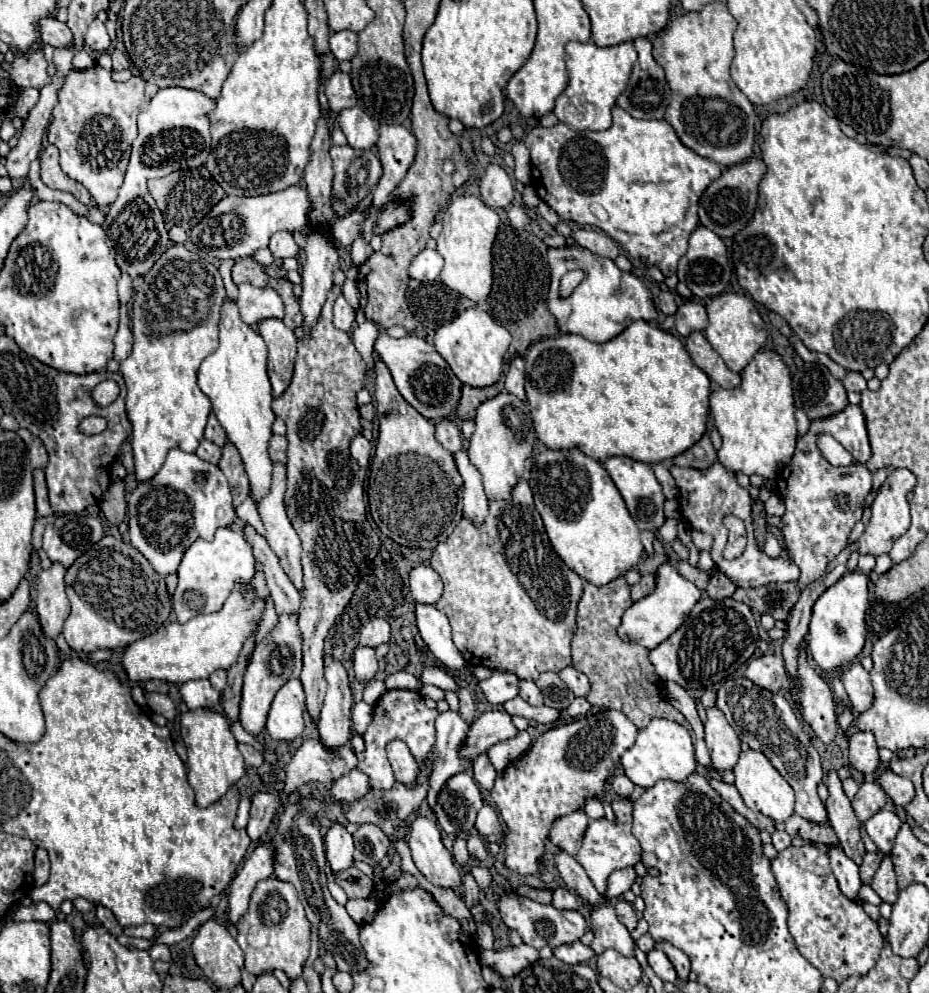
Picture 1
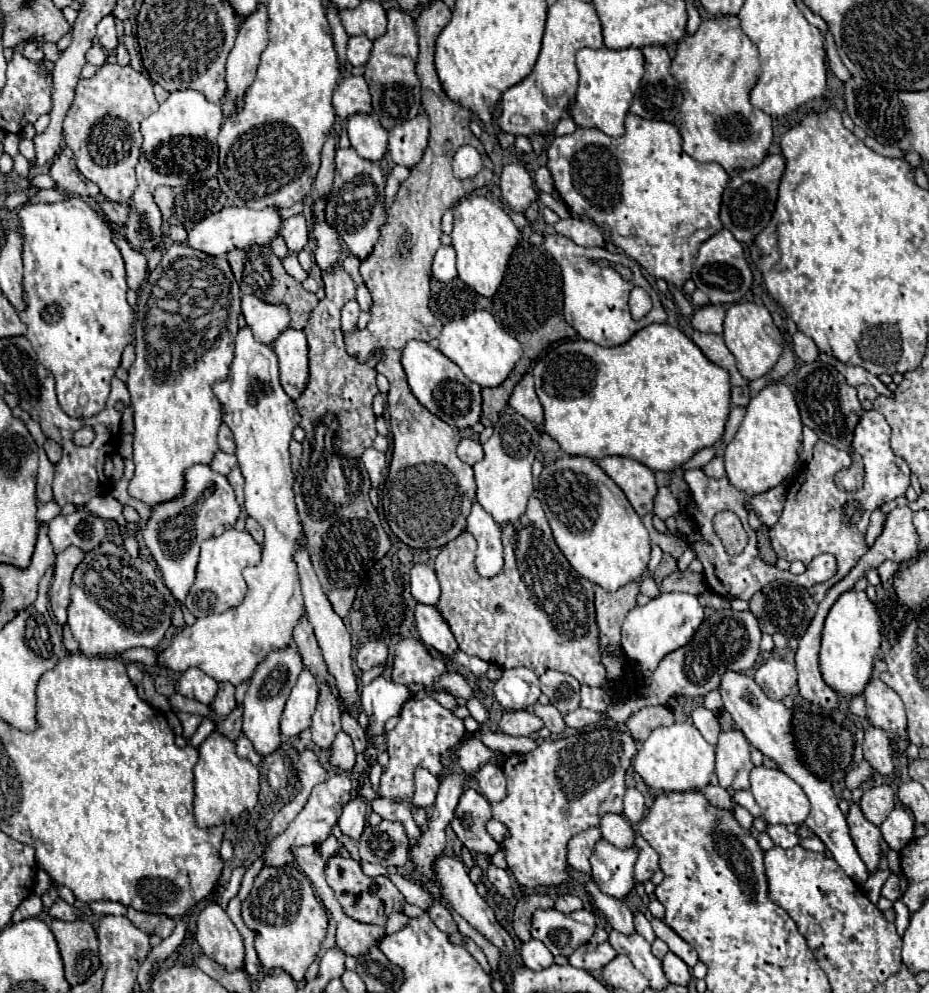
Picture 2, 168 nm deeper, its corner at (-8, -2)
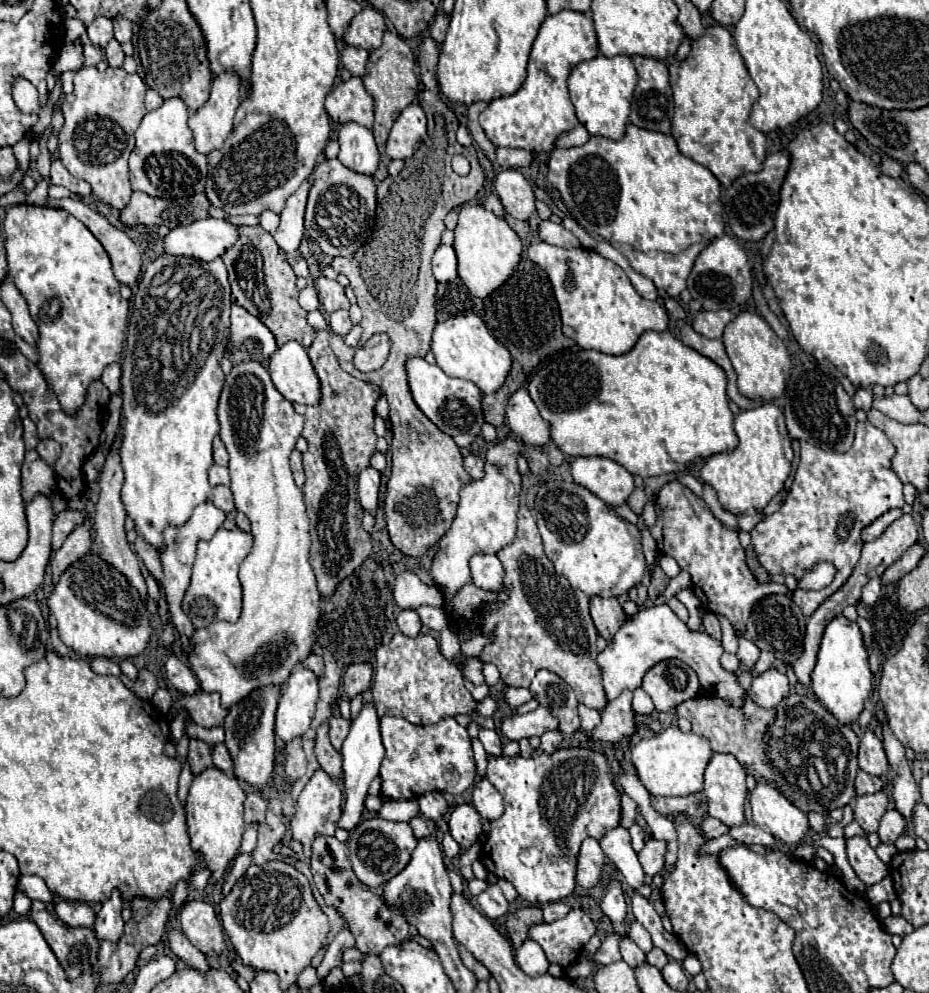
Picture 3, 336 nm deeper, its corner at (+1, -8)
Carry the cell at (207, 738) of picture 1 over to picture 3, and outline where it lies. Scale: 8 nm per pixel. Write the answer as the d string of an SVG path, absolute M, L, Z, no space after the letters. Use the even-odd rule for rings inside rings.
M216 767L206 769L192 781L186 801L186 825L190 835L190 847L200 855L204 867L210 871L208 883L222 881L226 867L240 853L240 843L244 835L242 803L244 791L240 787L240 781L236 777L224 775Z

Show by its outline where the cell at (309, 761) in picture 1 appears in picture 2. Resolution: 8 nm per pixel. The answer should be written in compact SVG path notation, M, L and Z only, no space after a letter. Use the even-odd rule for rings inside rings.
M339 733L329 749L329 765L337 767L339 771L351 771L355 765L355 751L353 751L353 741L349 739L347 733Z

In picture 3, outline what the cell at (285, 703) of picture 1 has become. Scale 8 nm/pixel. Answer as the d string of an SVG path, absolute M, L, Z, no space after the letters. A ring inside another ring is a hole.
M296 667L282 689L276 713L276 735L284 741L302 737L314 719L318 677L308 667Z

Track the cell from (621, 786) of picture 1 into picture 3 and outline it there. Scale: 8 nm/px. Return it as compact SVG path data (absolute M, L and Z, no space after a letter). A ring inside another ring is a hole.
M632 825L630 827L630 843L632 843L632 849L636 853L642 851L642 845L646 843L646 835L644 835L644 831L642 831L640 825Z

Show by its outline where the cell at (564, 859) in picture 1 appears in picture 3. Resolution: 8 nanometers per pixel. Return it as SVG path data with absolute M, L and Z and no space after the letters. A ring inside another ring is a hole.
M630 937L622 939L620 951L622 951L622 959L624 959L630 967L638 967L638 965L646 963L646 953L644 953Z

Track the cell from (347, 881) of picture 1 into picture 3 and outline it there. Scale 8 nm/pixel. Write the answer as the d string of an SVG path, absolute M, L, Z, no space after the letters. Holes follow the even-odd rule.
M318 835L318 837L314 837L312 847L316 847L316 849L312 849L312 859L310 859L314 883L316 883L318 891L322 893L322 897L326 899L326 903L334 905L346 917L348 929L356 937L356 947L362 953L378 955L378 953L382 953L382 949L386 949L390 945L404 945L406 941L410 941L408 923L402 917L400 909L386 907L386 903L380 899L380 895L372 893L368 887L362 885L362 881L358 881L358 877L350 865L346 843L340 843L336 837Z

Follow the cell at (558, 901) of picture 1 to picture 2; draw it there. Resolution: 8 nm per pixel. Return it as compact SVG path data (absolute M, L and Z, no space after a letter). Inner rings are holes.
M561 895L557 899L557 903L555 903L555 909L567 915L567 913L573 913L573 911L583 909L583 903L581 903L581 899L577 895Z

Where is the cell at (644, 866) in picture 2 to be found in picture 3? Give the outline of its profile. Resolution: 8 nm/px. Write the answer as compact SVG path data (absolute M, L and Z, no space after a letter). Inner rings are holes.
M650 837L638 859L648 875L658 875L664 869L664 855L666 855L666 841L656 841L654 837Z

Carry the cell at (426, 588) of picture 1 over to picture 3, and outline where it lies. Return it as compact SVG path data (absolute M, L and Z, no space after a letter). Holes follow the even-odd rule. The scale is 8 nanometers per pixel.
M404 571L394 581L394 601L400 609L418 609L420 605L440 607L442 595L434 585L422 583L414 573Z

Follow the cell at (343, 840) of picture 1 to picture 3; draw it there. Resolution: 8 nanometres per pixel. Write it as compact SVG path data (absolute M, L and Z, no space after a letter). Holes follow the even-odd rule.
M366 703L362 707L360 715L352 721L350 733L348 733L348 737L344 739L344 745L342 745L342 757L344 757L346 803L344 803L344 811L342 811L338 827L352 831L362 817L362 807L364 807L364 799L368 795L368 787L370 787L372 779L378 775L380 761L384 757L384 745L382 745L382 739L380 739L380 719L378 719L376 707L372 703Z

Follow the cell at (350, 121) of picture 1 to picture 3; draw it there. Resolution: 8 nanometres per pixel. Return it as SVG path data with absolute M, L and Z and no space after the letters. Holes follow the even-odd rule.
M346 123L338 131L338 143L338 161L342 165L362 175L374 175L374 171L378 169L380 153L370 129L358 123Z

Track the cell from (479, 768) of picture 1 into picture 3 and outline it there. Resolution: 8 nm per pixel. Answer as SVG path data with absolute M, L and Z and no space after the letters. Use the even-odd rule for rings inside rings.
M480 779L474 785L472 803L484 821L494 821L504 813L504 799L488 779Z

